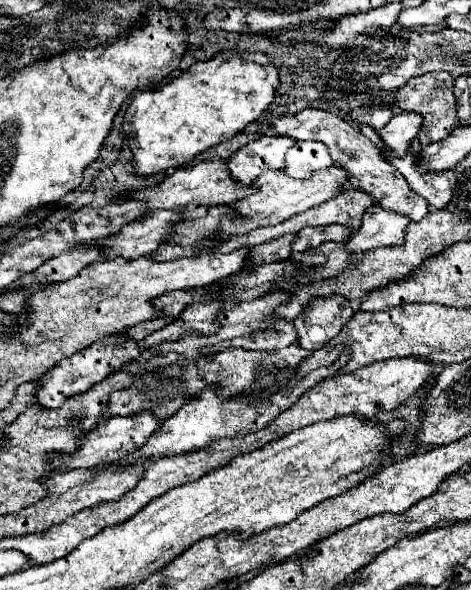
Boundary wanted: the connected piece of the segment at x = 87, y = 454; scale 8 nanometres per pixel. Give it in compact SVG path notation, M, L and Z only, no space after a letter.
M142 412L138 416L114 416L108 420L102 420L102 424L94 428L94 432L86 432L86 436L82 436L82 448L78 448L74 456L50 456L50 460L58 464L58 470L94 468L94 466L112 464L122 460L122 456L128 456L130 452L134 452L134 448L142 448L142 444L146 444L148 436L154 434L158 426L160 422L150 412Z

